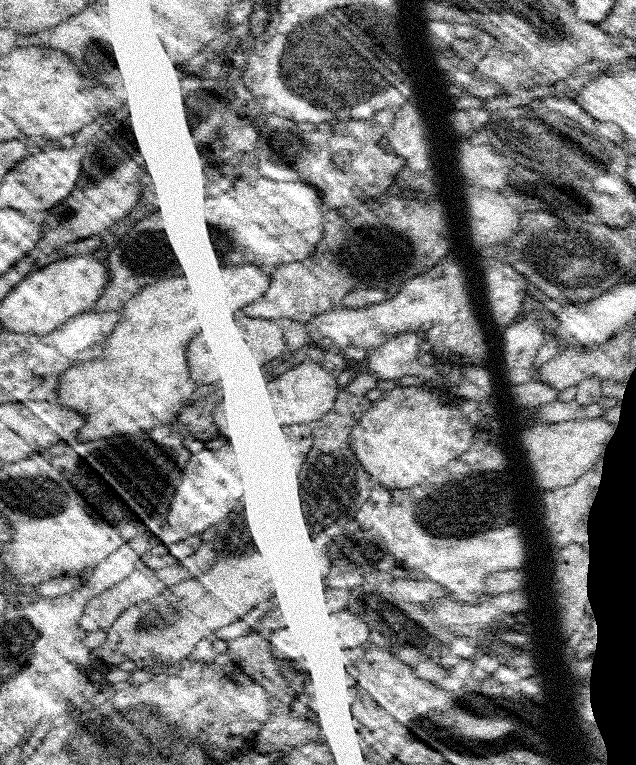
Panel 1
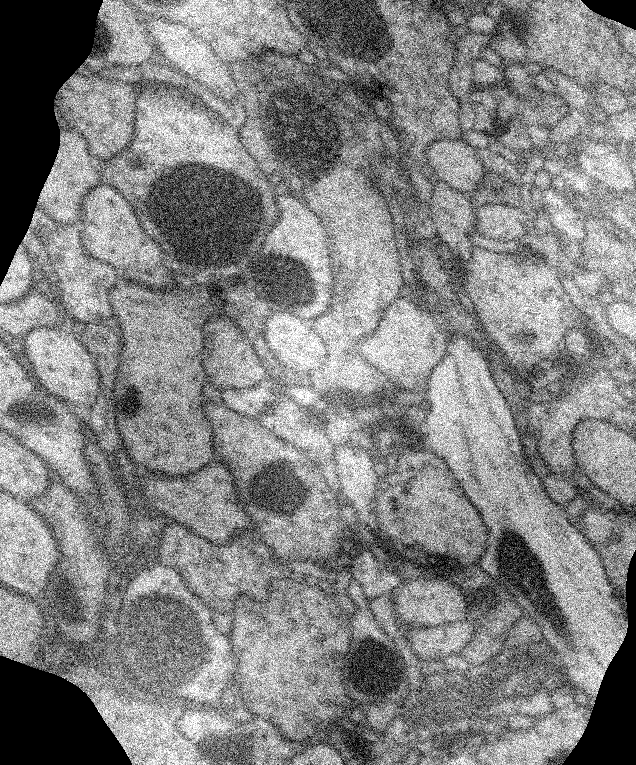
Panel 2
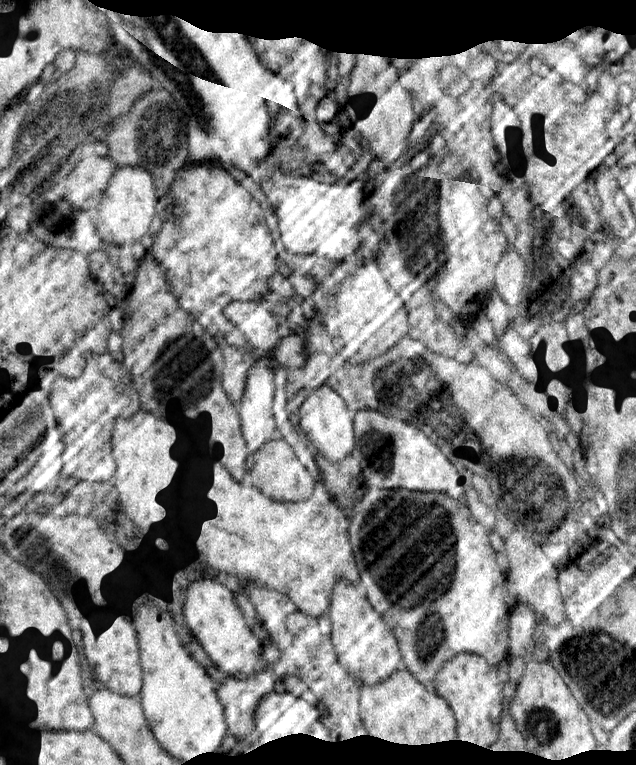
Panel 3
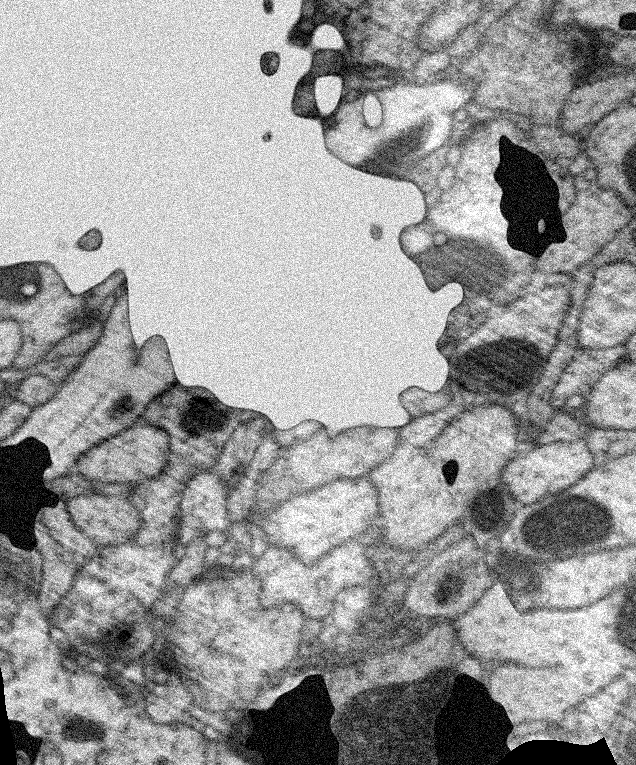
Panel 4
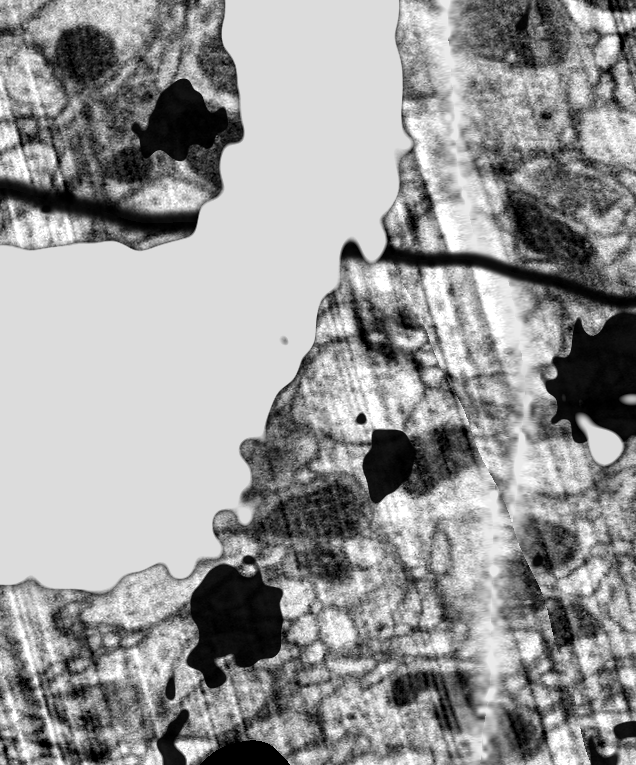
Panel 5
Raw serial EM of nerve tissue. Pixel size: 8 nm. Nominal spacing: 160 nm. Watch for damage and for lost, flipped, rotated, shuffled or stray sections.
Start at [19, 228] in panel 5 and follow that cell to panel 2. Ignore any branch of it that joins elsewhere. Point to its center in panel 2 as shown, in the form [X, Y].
[65, 368]

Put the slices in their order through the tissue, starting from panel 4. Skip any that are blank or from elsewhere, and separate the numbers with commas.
4, 2, 3, 1, 5

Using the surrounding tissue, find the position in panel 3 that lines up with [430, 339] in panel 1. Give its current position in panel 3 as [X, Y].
[260, 309]

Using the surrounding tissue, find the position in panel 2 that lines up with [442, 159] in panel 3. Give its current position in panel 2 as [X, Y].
[573, 372]

